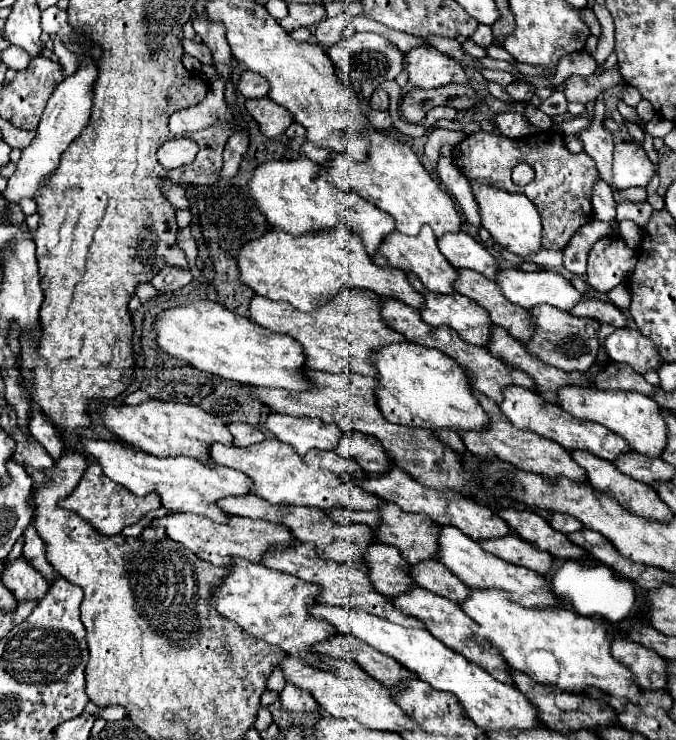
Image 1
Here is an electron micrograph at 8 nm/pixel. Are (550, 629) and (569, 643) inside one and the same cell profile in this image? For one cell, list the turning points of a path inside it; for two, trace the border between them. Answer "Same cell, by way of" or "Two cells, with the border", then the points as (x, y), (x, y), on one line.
Same cell, by way of (559, 639)

